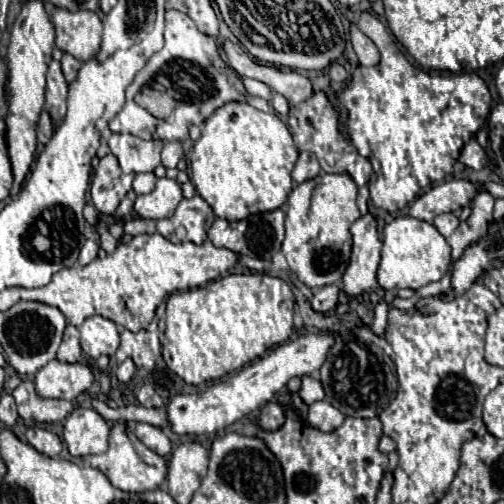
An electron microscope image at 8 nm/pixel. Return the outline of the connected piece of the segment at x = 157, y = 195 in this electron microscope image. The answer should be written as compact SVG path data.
M160 178L150 194L136 198L134 212L140 218L170 218L180 200L182 200L180 184L170 178Z

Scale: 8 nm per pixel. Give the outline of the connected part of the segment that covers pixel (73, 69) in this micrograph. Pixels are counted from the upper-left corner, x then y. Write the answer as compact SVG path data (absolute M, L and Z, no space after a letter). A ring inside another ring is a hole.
M64 54L64 58L62 58L62 72L64 72L64 76L66 76L66 82L72 84L72 82L76 80L78 68L82 68L82 62L76 60L76 58L70 56L70 54Z

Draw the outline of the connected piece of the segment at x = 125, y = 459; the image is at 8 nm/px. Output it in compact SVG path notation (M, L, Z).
M116 424L110 430L110 446L104 454L96 454L96 456L86 456L84 464L98 468L100 472L104 472L108 476L108 480L124 490L124 492L148 492L148 490L156 490L164 478L166 478L166 462L164 458L149 450L137 441L138 439L132 435L128 435L124 424Z

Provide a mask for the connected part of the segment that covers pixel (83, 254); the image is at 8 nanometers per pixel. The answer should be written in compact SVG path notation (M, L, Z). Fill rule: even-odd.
M88 240L86 244L84 244L84 248L80 250L80 264L84 266L84 264L88 264L90 260L94 260L96 256L98 256L98 250L100 250L100 246L94 242L94 240Z

